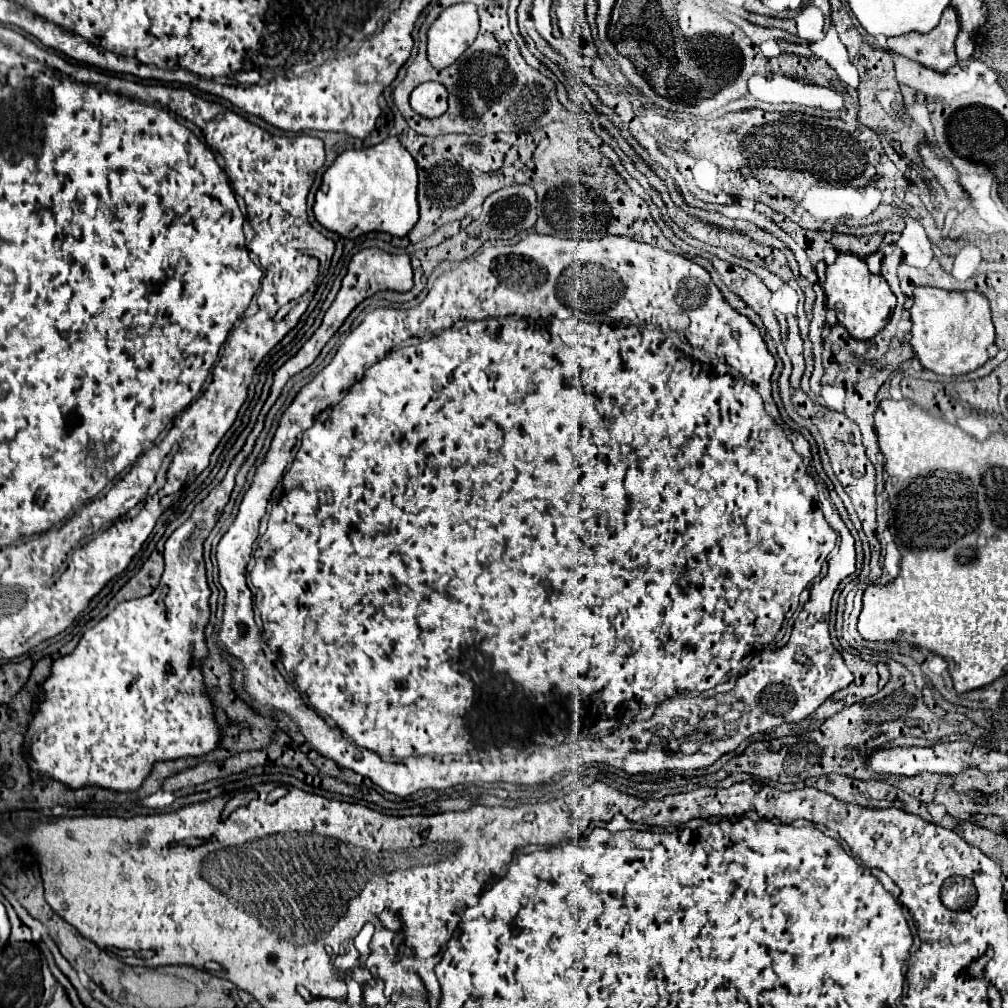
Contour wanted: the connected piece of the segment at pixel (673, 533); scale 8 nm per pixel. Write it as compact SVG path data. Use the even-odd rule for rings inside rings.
M528 234L526 238L522 238L518 244L514 246L488 246L484 248L480 254L472 256L472 258L466 258L462 260L458 266L446 270L444 274L440 274L434 282L434 286L430 288L430 292L426 294L426 298L418 304L418 306L412 306L412 308L406 308L406 310L398 310L398 308L376 308L372 310L370 314L366 314L368 318L364 318L364 322L352 330L348 334L348 338L342 342L342 346L338 348L336 356L332 358L332 362L310 382L306 384L294 398L294 402L288 406L288 410L282 414L280 418L280 426L276 430L276 436L274 436L274 442L266 454L266 460L264 464L256 470L256 476L254 476L254 482L250 486L250 490L244 494L242 498L242 504L240 504L240 510L238 510L238 516L236 520L232 522L232 526L228 528L228 532L222 536L222 540L218 542L218 550L216 550L216 558L218 558L218 570L220 570L220 584L222 588L226 590L226 602L224 602L224 614L222 614L222 626L220 626L220 632L218 632L218 640L220 644L224 646L224 650L234 656L242 666L244 666L244 692L264 704L264 706L272 706L280 712L284 712L286 716L292 718L292 722L298 726L300 734L306 738L306 742L322 756L330 756L338 766L342 768L350 768L366 778L370 778L374 784L378 784L382 790L386 792L392 792L392 794L398 794L398 796L408 796L416 790L424 790L424 788L436 788L436 790L444 790L444 788L450 788L450 786L456 786L456 784L464 783L480 783L480 782L514 782L514 784L536 784L536 782L544 782L548 778L552 778L554 774L566 770L563 774L555 776L552 780L558 780L560 777L568 775L567 772L573 771L579 774L580 781L583 777L583 765L585 768L587 766L594 764L596 762L604 762L604 764L610 764L614 768L620 768L628 774L640 774L640 772L660 772L660 770L696 770L696 768L706 768L706 766L712 766L722 754L726 752L732 752L738 748L738 744L746 738L750 738L752 734L756 732L770 732L774 730L776 726L784 724L784 722L800 722L804 720L808 714L812 714L828 696L832 696L834 692L846 688L850 682L852 682L852 672L848 670L848 666L844 664L844 658L842 654L832 646L832 640L830 640L829 632L829 615L831 609L831 602L834 595L834 590L836 586L842 582L842 578L846 578L848 574L854 574L856 570L856 552L855 552L855 540L850 534L850 531L844 522L840 518L840 515L831 501L828 490L823 481L819 479L811 465L807 468L804 464L802 458L811 458L811 448L808 444L808 441L797 431L791 430L786 425L780 426L774 422L774 418L780 420L780 414L778 414L778 408L772 400L772 394L770 394L770 376L774 372L774 358L772 354L768 352L756 324L748 318L748 316L742 316L738 310L734 310L724 294L720 292L720 288L712 282L710 274L706 268L698 266L696 262L680 256L680 254L670 254L666 250L660 250L660 248L654 248L650 244L642 244L642 242L636 242L636 240L630 240L626 236L606 236L602 240L560 240L556 236L540 236L540 234ZM676 314L686 314L690 318L690 324L682 330L682 336L680 330L662 330L662 328L670 328L670 322ZM348 390L348 394L342 398L342 392ZM302 438L302 446L296 454L296 460L294 464L290 466L290 470L284 474L286 466L290 464L292 460L292 448L296 446L296 442ZM284 474L284 480L282 480L282 490L280 490L280 496L272 502L272 508L270 508L270 518L268 518L268 528L266 532L260 536L260 544L258 544L258 550L254 554L256 558L256 566L254 570L250 572L250 578L252 578L252 584L256 588L256 596L254 596L254 602L256 602L256 608L260 610L260 618L262 618L262 628L264 628L264 640L262 640L262 634L258 632L256 628L256 622L254 622L254 612L252 612L252 592L248 590L248 584L246 584L246 564L250 560L250 554L252 554L252 546L258 538L258 526L260 526L260 520L262 516L266 514L266 506L268 506L268 498L270 494L274 492L274 488L278 486L280 478ZM826 561L826 572L824 576L820 578L820 582L813 581L822 570L822 564ZM804 588L808 588L810 591L810 598L800 616L796 618L794 626L792 626L792 632L790 632L790 638L788 642L782 644L782 638L786 634L786 624L788 620L792 618L792 614L796 612L798 608L798 596ZM264 642L268 644L268 648L272 650L272 654L276 654L276 658L282 662L288 678L296 684L290 686L286 684L286 680L282 678L282 674L278 672L275 662L270 660L270 652L266 650ZM732 676L738 676L732 692L728 694L716 694L712 698L704 698L704 696L680 696L680 698L674 698L678 694L686 694L686 692L694 692L694 690L710 690L714 688L716 684L722 684L722 682L728 682ZM308 706L312 706L318 714L330 718L336 728L330 728L314 710L310 710ZM646 706L656 706L656 712L650 720L642 720L642 722L636 722L636 714L646 708ZM344 734L356 744L348 742L344 738ZM474 736L482 736L484 740L494 740L494 744L474 744Z

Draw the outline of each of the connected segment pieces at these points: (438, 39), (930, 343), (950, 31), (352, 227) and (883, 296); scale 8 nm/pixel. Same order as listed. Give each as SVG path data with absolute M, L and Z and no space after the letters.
M462 2L446 8L428 30L428 60L442 70L454 64L476 40L478 12L474 4Z
M922 286L914 290L914 306L910 308L910 346L926 370L956 376L978 370L986 364L988 346L996 340L990 302L982 292L946 292L942 288Z
M948 6L942 14L942 20L932 32L908 32L902 36L888 38L888 48L896 54L902 54L926 68L936 72L950 70L958 58L954 54L954 40L960 32L960 22L956 10Z
M388 136L384 142L342 152L334 164L324 172L322 186L316 192L313 206L316 220L342 238L356 238L366 232L388 232L392 236L406 236L418 222L418 172L416 162L402 148L396 136Z
M840 252L836 262L826 268L826 282L822 288L826 292L828 308L838 314L838 322L856 340L870 340L872 336L876 336L890 320L892 310L896 306L896 296L886 284L884 276L872 274L868 270L866 260L850 252Z

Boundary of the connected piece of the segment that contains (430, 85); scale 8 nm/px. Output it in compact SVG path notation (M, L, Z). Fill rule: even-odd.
M422 82L410 96L410 106L424 118L438 118L446 112L448 92L440 82Z

